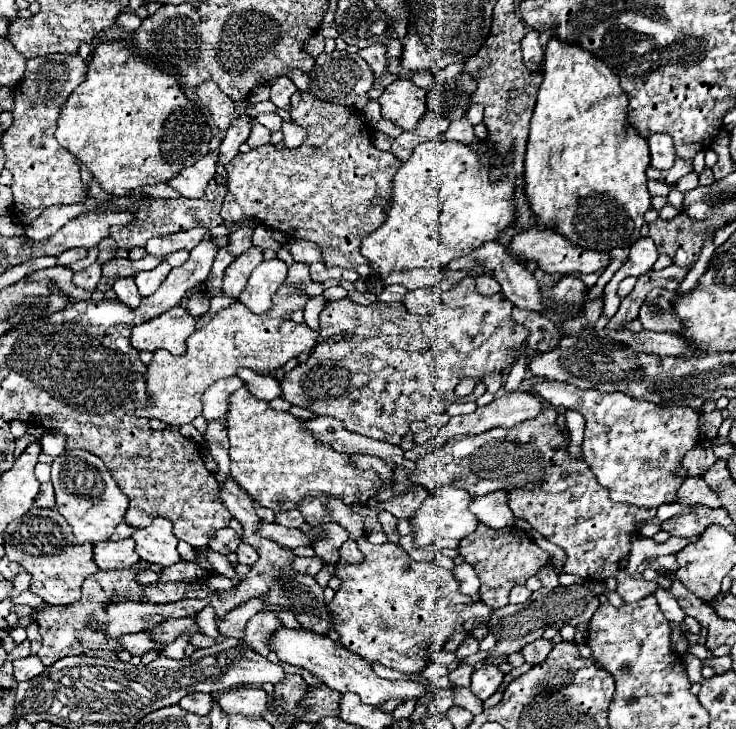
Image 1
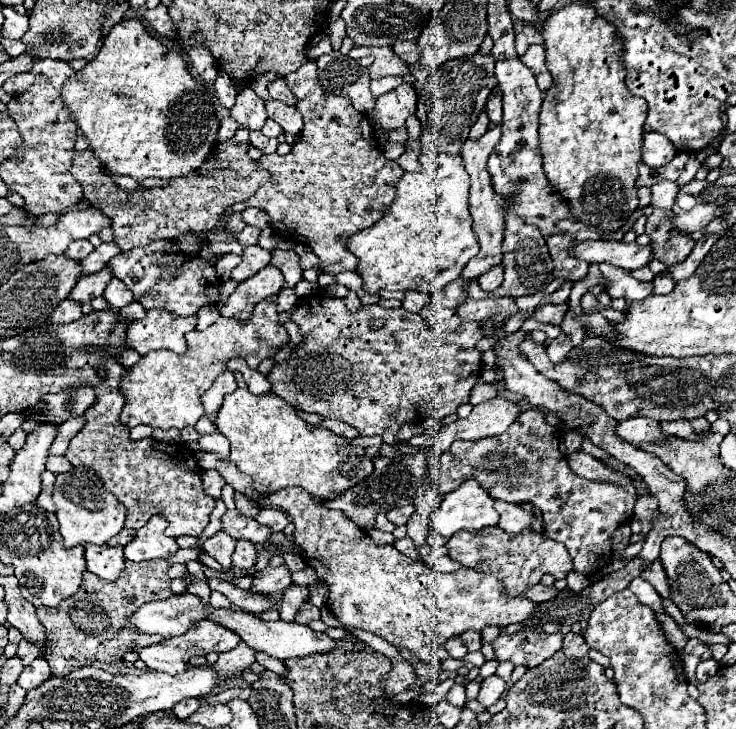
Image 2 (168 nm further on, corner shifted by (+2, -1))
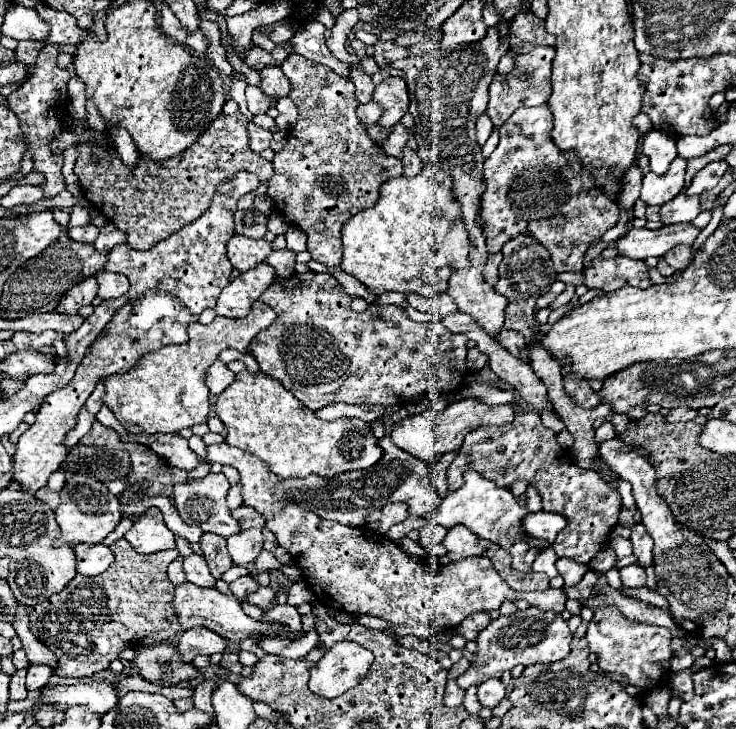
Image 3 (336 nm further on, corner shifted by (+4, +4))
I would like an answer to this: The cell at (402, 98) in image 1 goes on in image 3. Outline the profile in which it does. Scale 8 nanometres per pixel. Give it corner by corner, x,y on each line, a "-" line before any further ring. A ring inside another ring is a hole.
388,78
382,84
378,84
372,100
384,108
378,120
380,126
390,128
396,122
400,122
400,118
408,112
408,88
404,78

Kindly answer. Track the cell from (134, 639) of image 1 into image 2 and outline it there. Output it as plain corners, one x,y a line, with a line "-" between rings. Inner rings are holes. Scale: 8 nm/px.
198,621
186,635
168,639
164,645
150,645
148,649
142,649
140,659
154,671
164,671
164,673
176,675
176,673
182,673
186,669
186,663
192,657
208,655
208,653
224,653
224,651
234,649
238,643
240,643
240,639
236,639
234,633
224,629
222,625
216,625
212,621

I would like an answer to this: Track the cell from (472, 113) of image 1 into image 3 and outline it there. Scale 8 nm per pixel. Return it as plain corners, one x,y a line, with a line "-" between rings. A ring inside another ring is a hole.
482,114
482,116
478,118
478,122
476,122
476,136
478,136
478,144
480,144
480,146
484,146
484,142
486,142
488,136
490,136
490,132
492,132
490,118
488,118
486,114

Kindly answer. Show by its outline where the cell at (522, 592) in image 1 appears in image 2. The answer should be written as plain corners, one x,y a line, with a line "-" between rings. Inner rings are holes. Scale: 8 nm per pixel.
538,583
538,585
534,585
530,591
526,591
524,595
532,597
532,601
550,601
550,599
554,599
558,593
560,593
560,591
558,591
554,585
542,585
542,583

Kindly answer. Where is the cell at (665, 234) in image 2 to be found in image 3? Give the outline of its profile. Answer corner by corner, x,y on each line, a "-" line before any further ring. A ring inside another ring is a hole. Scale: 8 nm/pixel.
686,244
686,246
678,246
678,248
670,250
670,252
666,252
664,260
666,260
672,268
682,270
682,268
686,268
686,266
690,264
690,256
692,256
692,246

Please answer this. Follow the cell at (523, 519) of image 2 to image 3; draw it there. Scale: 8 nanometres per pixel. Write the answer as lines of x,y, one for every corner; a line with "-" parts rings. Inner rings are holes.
532,512
526,514
526,518
522,518
522,530
534,538
544,538
550,544
554,542
556,534
566,526
566,518
552,514
552,512

